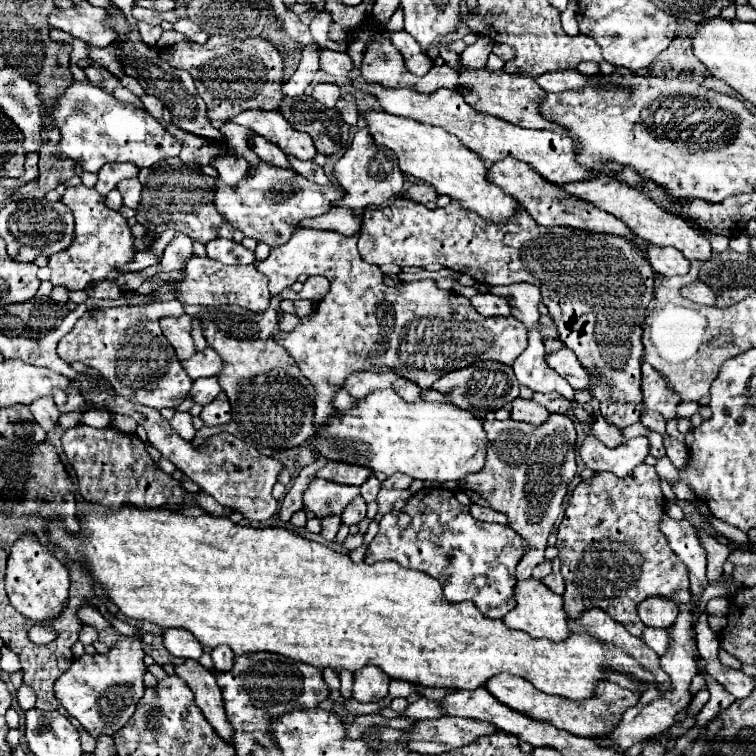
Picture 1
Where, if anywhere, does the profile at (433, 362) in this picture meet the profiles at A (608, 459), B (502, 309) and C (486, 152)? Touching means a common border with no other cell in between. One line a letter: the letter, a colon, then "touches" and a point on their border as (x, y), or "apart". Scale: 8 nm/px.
A: apart
B: touches (484, 315)
C: apart

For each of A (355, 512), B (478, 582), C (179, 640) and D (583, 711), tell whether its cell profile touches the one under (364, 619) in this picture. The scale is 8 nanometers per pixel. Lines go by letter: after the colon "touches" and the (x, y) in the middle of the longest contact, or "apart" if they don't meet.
A: apart
B: touches (439, 583)
C: touches (186, 630)
D: touches (540, 689)

